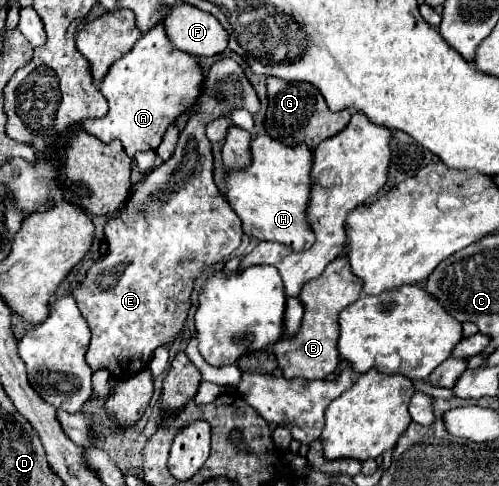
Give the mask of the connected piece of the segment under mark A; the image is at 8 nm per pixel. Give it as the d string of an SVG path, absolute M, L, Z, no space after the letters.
M161 24L145 32L135 46L105 74L101 80L101 94L109 102L109 112L103 118L83 120L77 126L91 136L97 136L101 142L121 140L127 144L127 156L135 158L137 152L157 150L165 130L177 120L177 116L193 106L199 84L203 80L197 60L171 46Z

